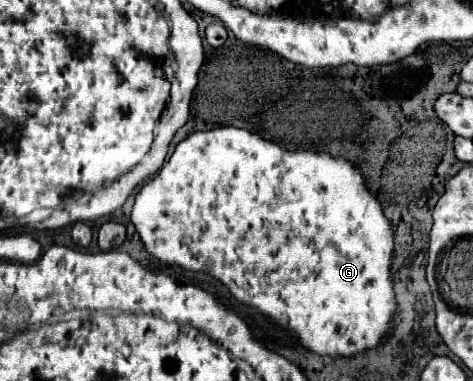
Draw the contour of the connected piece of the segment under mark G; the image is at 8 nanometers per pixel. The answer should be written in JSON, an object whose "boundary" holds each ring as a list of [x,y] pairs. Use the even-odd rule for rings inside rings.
{"boundary":[[[221,126],[209,132],[193,132],[177,144],[175,152],[163,164],[159,174],[139,190],[139,196],[135,198],[135,206],[131,212],[131,222],[135,224],[149,254],[167,264],[179,264],[189,270],[203,270],[213,274],[231,290],[231,294],[237,300],[259,308],[279,326],[295,332],[299,342],[311,352],[329,356],[353,356],[355,352],[363,352],[365,348],[375,348],[379,340],[391,330],[391,316],[397,308],[389,272],[393,254],[393,228],[389,220],[383,216],[381,204],[367,190],[359,170],[343,158],[333,158],[329,154],[281,150],[277,144],[267,142],[249,130],[231,126]]]}

